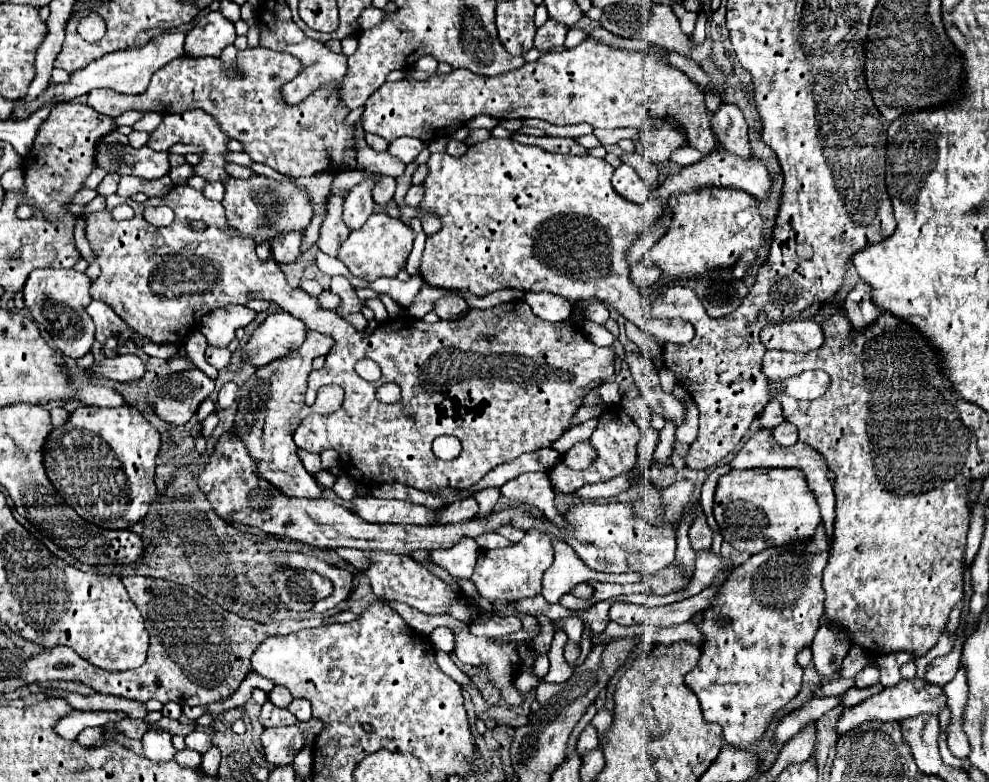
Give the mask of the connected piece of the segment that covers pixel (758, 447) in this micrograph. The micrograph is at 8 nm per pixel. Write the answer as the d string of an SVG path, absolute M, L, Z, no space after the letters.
M756 431L746 447L742 447L740 452L730 462L731 469L754 469L754 467L790 467L790 469L800 469L806 477L806 483L810 487L810 491L814 493L814 497L818 499L818 507L822 511L822 521L824 521L824 527L826 527L826 533L828 537L832 537L832 529L834 529L834 491L832 491L832 483L830 479L826 477L828 473L828 465L826 465L826 459L814 451L810 445L806 443L794 443L792 447L778 447L772 443L770 439L770 431Z

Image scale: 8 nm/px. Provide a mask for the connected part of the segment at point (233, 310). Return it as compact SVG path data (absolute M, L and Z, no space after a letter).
M226 305L202 317L200 333L206 337L208 345L226 347L234 339L234 331L246 327L254 317L256 313L244 305Z

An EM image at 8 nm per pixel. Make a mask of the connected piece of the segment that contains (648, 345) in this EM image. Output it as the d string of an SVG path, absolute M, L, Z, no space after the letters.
M490 137L484 143L470 147L466 155L458 159L450 157L448 153L434 153L428 159L428 169L430 173L424 181L426 195L420 207L422 211L438 213L442 219L442 229L426 239L426 249L422 255L422 265L420 265L420 275L424 277L426 283L434 287L444 287L444 289L462 289L474 295L486 295L498 289L522 289L522 291L534 291L534 293L540 293L540 291L554 293L554 295L566 297L568 301L596 297L608 307L614 307L628 321L632 321L632 323L626 323L626 335L640 347L643 355L650 357L650 361L660 359L662 355L660 345L668 341L688 343L694 337L694 327L684 319L646 317L642 311L642 295L630 279L630 267L634 267L642 259L642 255L652 249L652 245L666 233L670 225L670 217L658 219L662 211L662 199L670 199L672 193L688 193L700 187L710 187L710 185L742 189L754 195L756 199L766 199L770 193L770 175L766 167L754 157L738 159L738 155L730 155L726 153L726 149L714 151L702 161L670 175L658 187L658 193L652 195L646 205L634 205L622 199L612 189L610 179L612 179L614 167L606 163L604 159L596 159L592 155L576 157L576 155L548 153L540 147L520 145L512 139Z

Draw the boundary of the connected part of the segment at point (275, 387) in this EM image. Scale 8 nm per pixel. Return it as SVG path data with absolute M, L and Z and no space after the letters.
M308 331L306 341L296 351L284 355L282 359L274 359L274 363L268 363L262 369L256 369L256 373L244 383L244 387L238 393L240 403L232 431L244 443L248 455L254 459L258 477L274 485L286 497L290 495L306 499L322 497L320 485L302 465L292 435L298 429L300 421L308 415L304 393L308 387L306 379L312 371L312 359L318 355L326 355L330 347L332 347L330 337L316 331Z

